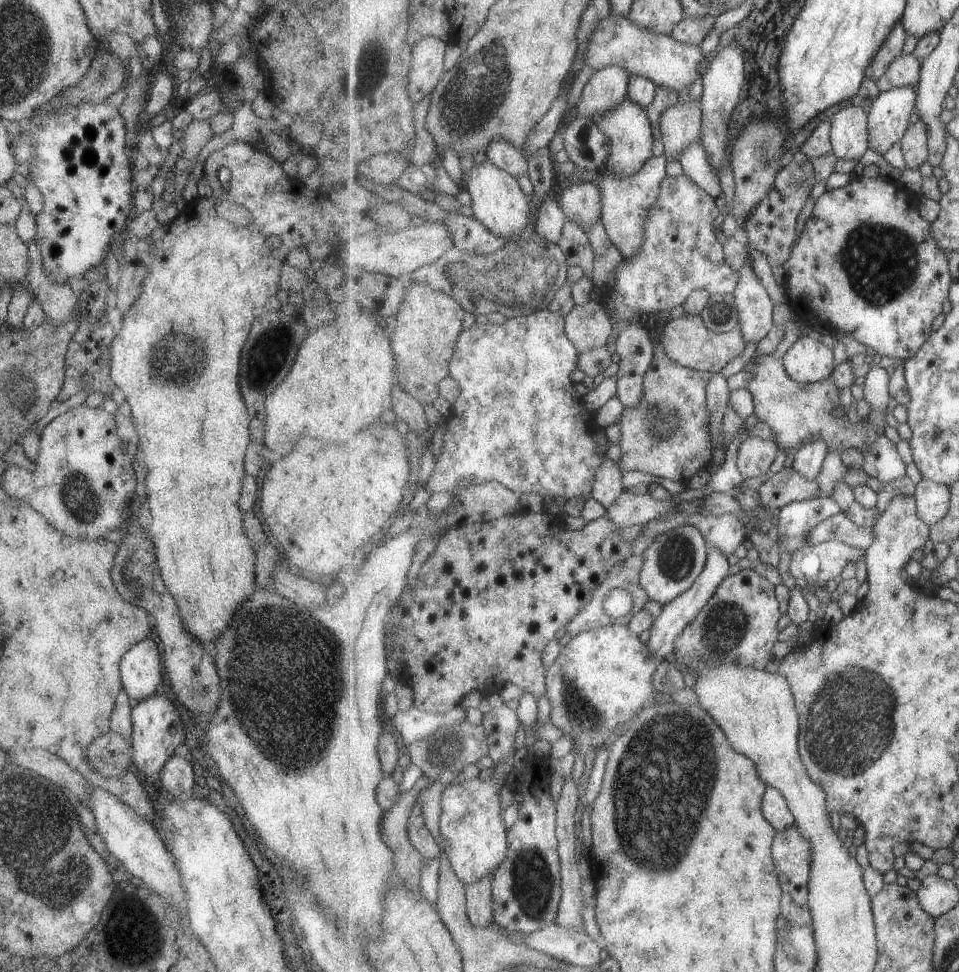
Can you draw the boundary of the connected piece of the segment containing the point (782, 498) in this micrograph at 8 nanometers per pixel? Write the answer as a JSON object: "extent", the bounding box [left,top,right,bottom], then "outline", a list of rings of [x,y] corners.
{"extent":[758,467,819,510],"outline":[[[793,467],[783,468],[758,488],[762,506],[780,510],[789,503],[819,497],[818,481],[809,480]]]}

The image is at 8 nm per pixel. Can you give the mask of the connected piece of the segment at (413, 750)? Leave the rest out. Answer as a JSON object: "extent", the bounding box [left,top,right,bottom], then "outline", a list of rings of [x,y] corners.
{"extent":[407,720,490,785],"outline":[[[465,720],[453,726],[438,728],[422,741],[409,745],[407,752],[411,757],[411,762],[419,767],[429,779],[443,781],[449,785],[461,776],[461,770],[467,764],[477,765],[481,759],[489,757],[490,746],[483,724],[474,725]]]}

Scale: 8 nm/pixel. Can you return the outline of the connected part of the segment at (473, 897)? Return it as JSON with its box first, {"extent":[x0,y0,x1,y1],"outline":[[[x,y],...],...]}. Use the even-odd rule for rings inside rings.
{"extent":[466,874,494,928],"outline":[[[493,874],[486,875],[480,881],[466,887],[468,898],[468,915],[475,927],[492,928],[494,924],[492,902]]]}

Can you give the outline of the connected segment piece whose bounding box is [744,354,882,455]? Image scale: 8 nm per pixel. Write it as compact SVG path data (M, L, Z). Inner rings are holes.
M771 354L763 356L758 362L747 360L745 370L749 374L748 389L754 396L755 416L769 424L775 433L776 440L785 454L792 450L794 455L802 446L811 441L823 439L828 444L828 450L843 454L849 448L855 448L863 454L882 435L882 432L867 418L858 418L855 424L849 422L847 412L841 404L841 389L826 378L821 382L808 385L797 382L785 370L784 359L773 358Z

